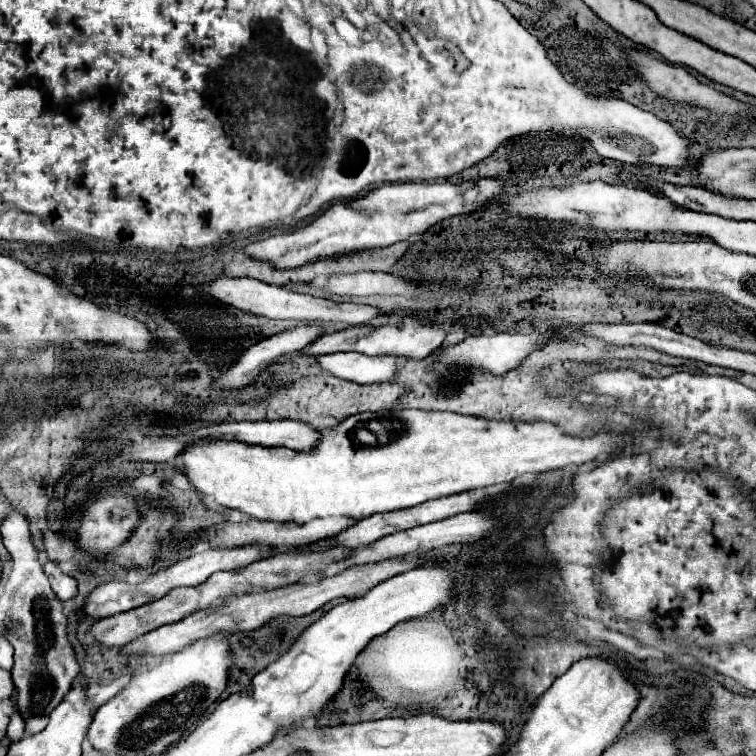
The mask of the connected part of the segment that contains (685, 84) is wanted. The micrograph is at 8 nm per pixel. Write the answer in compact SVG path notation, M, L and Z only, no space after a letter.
M631 50L629 58L631 58L631 62L635 62L635 68L637 68L637 72L643 76L643 80L647 82L647 86L649 86L653 92L657 92L659 96L667 96L667 98L671 98L671 100L681 100L681 102L691 102L691 104L695 104L695 106L711 108L711 110L717 110L717 112L721 112L721 114L735 114L735 112L747 112L747 110L749 110L749 108L743 106L741 102L737 102L737 100L733 100L733 98L729 98L729 96L725 96L725 94L719 94L717 90L713 90L713 88L697 82L697 80L695 80L687 70L683 70L683 68L677 68L677 66L671 66L671 64L667 64L667 62L655 60L655 58L651 58L651 56L643 54L643 52L637 52L637 50Z

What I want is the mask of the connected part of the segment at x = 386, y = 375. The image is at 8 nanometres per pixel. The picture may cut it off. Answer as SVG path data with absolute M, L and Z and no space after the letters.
M337 352L327 356L315 356L315 360L325 372L357 384L393 380L397 368L405 362L395 356L365 356L359 352Z

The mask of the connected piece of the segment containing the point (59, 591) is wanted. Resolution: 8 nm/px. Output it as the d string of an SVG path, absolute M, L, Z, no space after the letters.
M45 562L45 564L43 564L43 570L45 570L45 574L47 574L49 582L51 582L53 592L57 594L57 598L59 598L61 602L73 600L73 598L77 596L77 580L65 576L55 562Z

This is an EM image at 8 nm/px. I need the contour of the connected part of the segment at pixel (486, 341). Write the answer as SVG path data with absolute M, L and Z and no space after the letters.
M479 334L479 336L471 336L467 340L463 340L461 344L455 344L447 350L443 350L441 362L451 366L465 366L465 368L473 368L473 370L487 370L491 374L505 374L509 370L513 370L515 366L519 366L519 362L533 352L539 346L541 336L531 334L531 336L523 336L523 334Z

